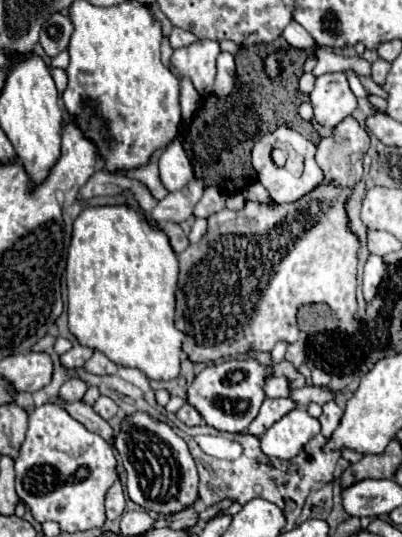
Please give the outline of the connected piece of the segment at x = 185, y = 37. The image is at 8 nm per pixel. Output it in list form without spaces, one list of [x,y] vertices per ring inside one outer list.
[[[173,28],[173,32],[171,32],[169,40],[171,40],[171,48],[183,48],[183,46],[193,44],[193,42],[197,40],[197,36],[195,36],[195,34],[191,34],[191,32],[187,32],[187,30]]]

